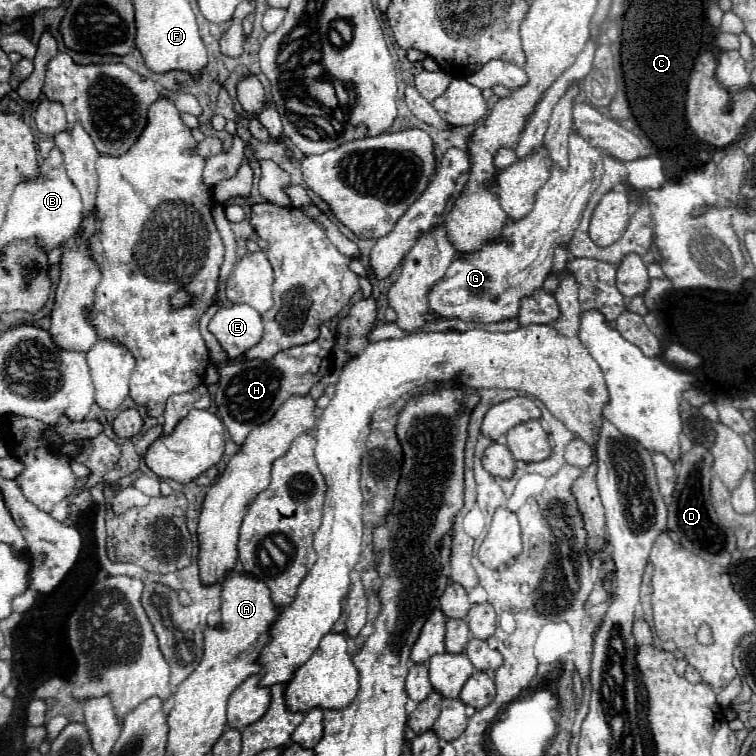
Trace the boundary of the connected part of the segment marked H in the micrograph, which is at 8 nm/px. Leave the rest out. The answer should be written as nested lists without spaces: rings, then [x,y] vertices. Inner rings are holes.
[[[216,296],[214,304],[200,318],[200,334],[202,334],[202,338],[204,338],[204,342],[210,350],[210,360],[220,368],[218,390],[216,390],[216,396],[214,396],[216,406],[218,406],[218,414],[224,422],[224,426],[228,428],[232,440],[240,446],[246,440],[246,436],[252,432],[252,430],[246,430],[248,424],[258,426],[258,424],[268,422],[290,396],[308,394],[310,388],[328,372],[334,336],[328,330],[328,326],[322,324],[322,332],[314,342],[282,350],[272,360],[230,362],[228,356],[224,354],[224,350],[220,348],[218,340],[208,332],[208,322],[218,312],[218,308],[220,306],[218,306],[218,296]]]

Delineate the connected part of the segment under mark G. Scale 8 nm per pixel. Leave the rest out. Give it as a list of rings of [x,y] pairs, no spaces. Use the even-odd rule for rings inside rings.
[[[578,132],[570,134],[570,166],[568,170],[552,168],[548,182],[538,190],[534,208],[518,222],[508,222],[502,238],[484,242],[476,252],[462,254],[448,268],[446,276],[434,284],[428,294],[430,308],[440,318],[500,322],[518,316],[522,296],[530,296],[542,288],[552,272],[554,248],[566,246],[580,224],[588,198],[598,188],[602,176],[602,152],[590,146]]]

